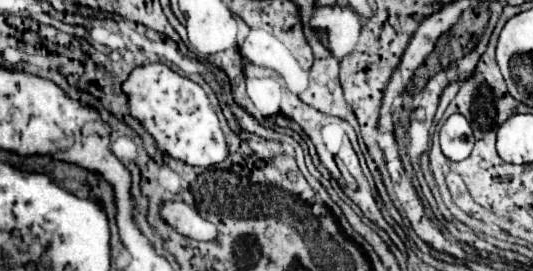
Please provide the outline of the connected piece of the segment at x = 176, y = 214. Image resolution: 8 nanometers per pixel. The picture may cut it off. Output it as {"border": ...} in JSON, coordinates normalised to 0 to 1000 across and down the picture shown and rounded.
{"border":[[[313,745],[302,768],[306,804],[332,841],[336,863],[362,878],[362,886],[377,886],[377,893],[392,893],[407,878],[407,834],[400,819],[392,819],[388,804],[381,804],[370,768],[347,753],[347,745]]]}

